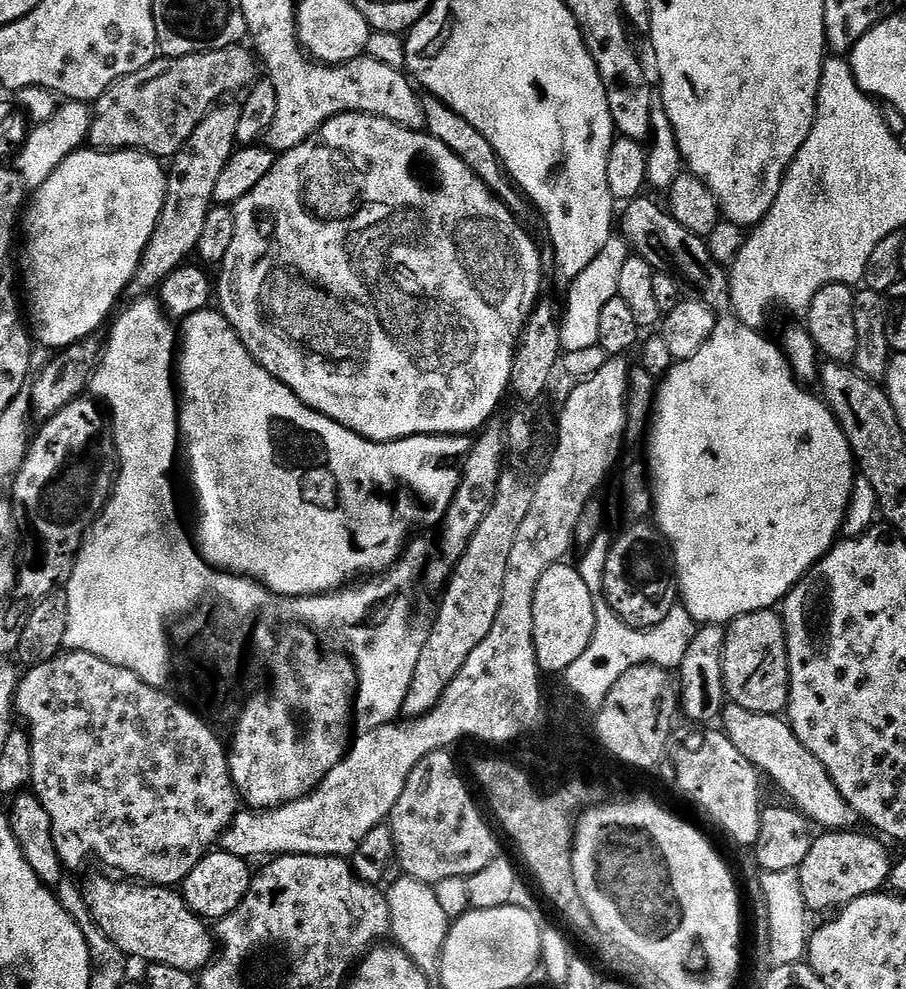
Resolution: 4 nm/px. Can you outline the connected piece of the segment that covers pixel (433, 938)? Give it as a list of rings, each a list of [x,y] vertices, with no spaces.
[[[407,874],[401,877],[388,890],[393,923],[392,936],[396,938],[395,943],[421,968],[426,972],[435,971],[442,959],[450,918],[442,908],[433,885]]]

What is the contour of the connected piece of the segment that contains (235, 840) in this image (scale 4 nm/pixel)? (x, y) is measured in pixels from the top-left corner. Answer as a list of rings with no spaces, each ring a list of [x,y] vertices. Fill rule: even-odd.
[[[416,719],[403,723],[381,723],[371,727],[372,730],[360,738],[358,736],[344,760],[310,795],[280,804],[276,808],[244,808],[237,811],[232,823],[228,825],[220,839],[221,849],[247,860],[254,860],[256,856],[270,858],[277,855],[353,857],[369,832],[391,815],[397,802],[400,801],[409,774],[427,757],[424,753],[424,744],[428,744],[428,740],[424,740],[424,732],[416,728]]]

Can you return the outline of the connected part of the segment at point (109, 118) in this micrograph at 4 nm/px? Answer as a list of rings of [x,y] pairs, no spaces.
[[[245,46],[223,48],[222,50],[214,50],[213,52],[191,52],[188,56],[172,56],[171,58],[167,58],[168,60],[158,58],[154,61],[154,63],[152,63],[151,66],[142,69],[141,72],[135,72],[134,74],[124,77],[124,79],[118,81],[117,84],[112,85],[112,87],[108,89],[106,93],[107,98],[99,101],[98,107],[100,107],[100,110],[98,108],[95,111],[94,121],[91,128],[91,143],[96,143],[93,145],[100,150],[139,150],[142,152],[151,152],[152,155],[157,158],[172,156],[175,154],[175,152],[180,152],[182,150],[184,152],[186,145],[189,143],[189,141],[191,141],[202,121],[206,119],[207,116],[211,115],[213,109],[216,108],[221,101],[228,98],[223,98],[223,96],[228,96],[231,94],[231,92],[240,92],[243,90],[243,88],[248,90],[253,87],[254,81],[257,79],[256,56],[250,49],[244,47]]]

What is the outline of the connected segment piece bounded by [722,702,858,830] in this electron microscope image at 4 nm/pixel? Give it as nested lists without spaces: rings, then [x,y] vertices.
[[[732,702],[724,708],[723,720],[723,731],[737,745],[742,746],[748,759],[765,777],[773,776],[800,803],[796,803],[799,811],[804,813],[813,825],[821,824],[821,829],[824,830],[848,830],[855,825],[852,823],[857,823],[856,812],[838,790],[824,763],[801,742],[787,719],[765,712],[754,712],[739,702]]]

